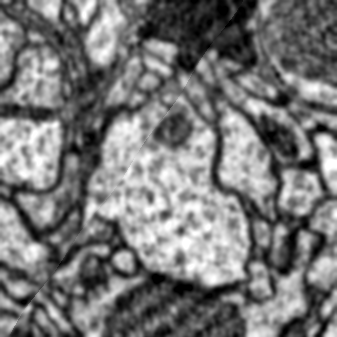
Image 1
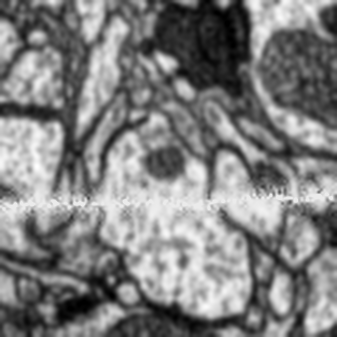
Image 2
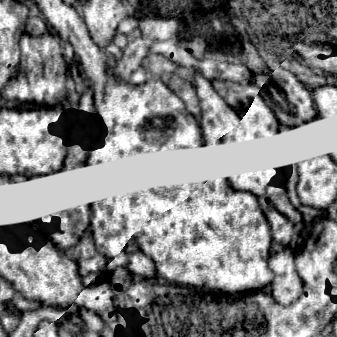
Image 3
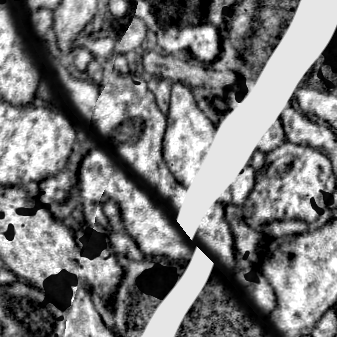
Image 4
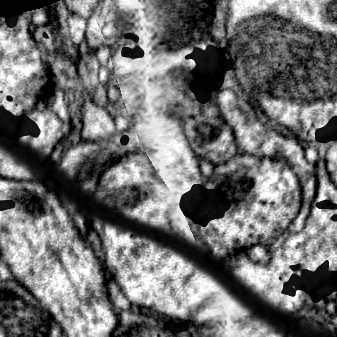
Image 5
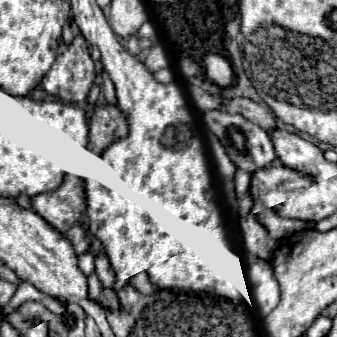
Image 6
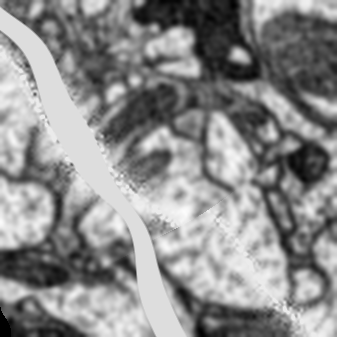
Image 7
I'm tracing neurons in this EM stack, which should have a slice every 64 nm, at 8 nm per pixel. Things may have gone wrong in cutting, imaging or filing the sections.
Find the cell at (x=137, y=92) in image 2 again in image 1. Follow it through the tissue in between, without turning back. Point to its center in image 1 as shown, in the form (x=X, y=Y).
(x=149, y=83)

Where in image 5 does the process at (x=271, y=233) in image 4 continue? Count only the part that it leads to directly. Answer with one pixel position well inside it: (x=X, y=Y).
(x=259, y=253)

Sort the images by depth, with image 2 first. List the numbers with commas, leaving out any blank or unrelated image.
2, 1, 3, 6, 4, 5, 7

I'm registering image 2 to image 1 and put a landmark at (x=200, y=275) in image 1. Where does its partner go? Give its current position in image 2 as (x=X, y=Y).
(x=199, y=308)

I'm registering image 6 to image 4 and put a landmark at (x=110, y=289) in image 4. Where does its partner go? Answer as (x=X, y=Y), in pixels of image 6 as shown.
(x=120, y=324)

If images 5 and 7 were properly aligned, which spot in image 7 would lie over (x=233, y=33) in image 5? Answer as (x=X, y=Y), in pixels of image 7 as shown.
(x=259, y=36)

